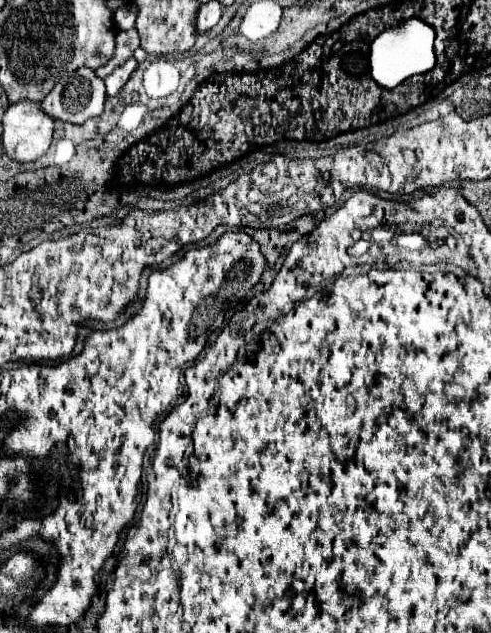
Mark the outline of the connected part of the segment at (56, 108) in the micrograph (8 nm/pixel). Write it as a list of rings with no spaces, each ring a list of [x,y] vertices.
[[[82,66],[70,78],[62,78],[40,102],[54,120],[82,124],[104,112],[106,86],[94,70]]]

